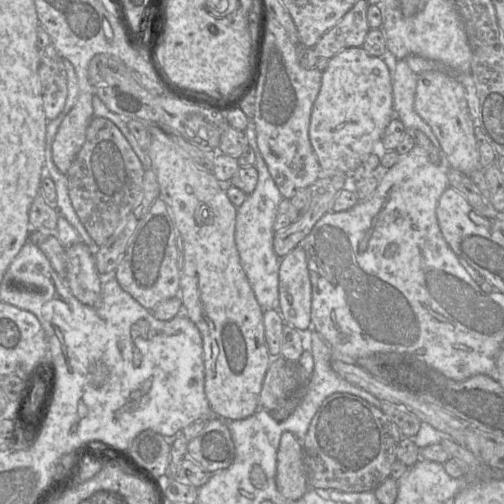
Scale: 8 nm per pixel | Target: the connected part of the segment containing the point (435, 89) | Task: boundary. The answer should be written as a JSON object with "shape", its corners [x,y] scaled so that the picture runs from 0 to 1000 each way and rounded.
{"shape":[[[873,139],[829,147],[821,216],[853,250],[897,335],[927,349],[942,337],[956,335],[923,177],[903,153]]]}

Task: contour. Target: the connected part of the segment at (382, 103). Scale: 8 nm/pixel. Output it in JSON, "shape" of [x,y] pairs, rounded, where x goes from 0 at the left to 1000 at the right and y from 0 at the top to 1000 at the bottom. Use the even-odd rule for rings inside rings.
{"shape":[[[718,93],[687,95],[653,117],[647,137],[639,143],[637,173],[631,190],[623,202],[615,248],[613,278],[635,327],[637,341],[679,339],[688,347],[694,343],[744,296],[744,286],[756,282],[762,258],[782,232],[780,216],[780,179],[776,141],[756,113],[732,109]]]}

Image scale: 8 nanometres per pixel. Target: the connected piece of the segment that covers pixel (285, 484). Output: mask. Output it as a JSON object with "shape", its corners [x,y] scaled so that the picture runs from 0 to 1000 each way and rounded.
{"shape":[[[577,857],[558,865],[550,899],[548,962],[569,990],[591,992],[613,966],[601,883]]]}

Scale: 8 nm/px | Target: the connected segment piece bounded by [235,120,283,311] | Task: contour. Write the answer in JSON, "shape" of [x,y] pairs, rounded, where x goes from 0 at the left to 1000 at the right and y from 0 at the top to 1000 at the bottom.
{"shape":[[[492,238],[492,248],[484,264],[494,290],[506,304],[508,317],[504,331],[512,341],[512,361],[504,379],[490,387],[480,407],[470,413],[466,480],[480,532],[512,603],[524,617],[538,613],[554,615],[554,530],[558,512],[548,506],[542,490],[546,466],[542,446],[550,413],[562,391],[538,351],[512,294],[502,238]]]}

